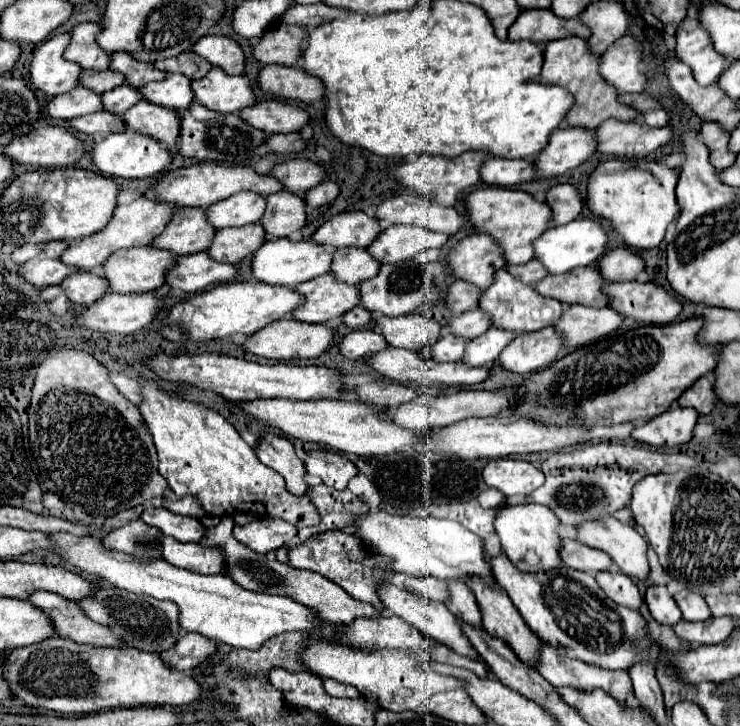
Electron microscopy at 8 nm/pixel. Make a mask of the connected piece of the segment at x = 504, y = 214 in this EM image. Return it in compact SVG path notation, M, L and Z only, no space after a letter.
M479 187L463 197L469 223L477 233L487 233L503 249L503 257L511 265L523 265L533 259L531 241L551 227L551 209L547 203L535 201L529 193L501 187Z

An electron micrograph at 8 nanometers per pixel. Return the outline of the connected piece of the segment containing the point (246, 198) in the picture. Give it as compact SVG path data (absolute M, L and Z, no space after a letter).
M237 193L229 199L217 201L205 209L209 225L215 229L225 227L243 227L251 223L259 223L259 217L263 217L263 195L257 193Z

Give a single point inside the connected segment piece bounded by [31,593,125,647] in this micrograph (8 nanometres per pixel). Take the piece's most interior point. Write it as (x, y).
(70, 621)

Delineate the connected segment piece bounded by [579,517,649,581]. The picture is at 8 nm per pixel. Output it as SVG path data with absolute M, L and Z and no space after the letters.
M603 517L603 521L579 527L579 539L589 547L605 551L625 575L647 579L647 541L631 525L623 525L615 517Z

